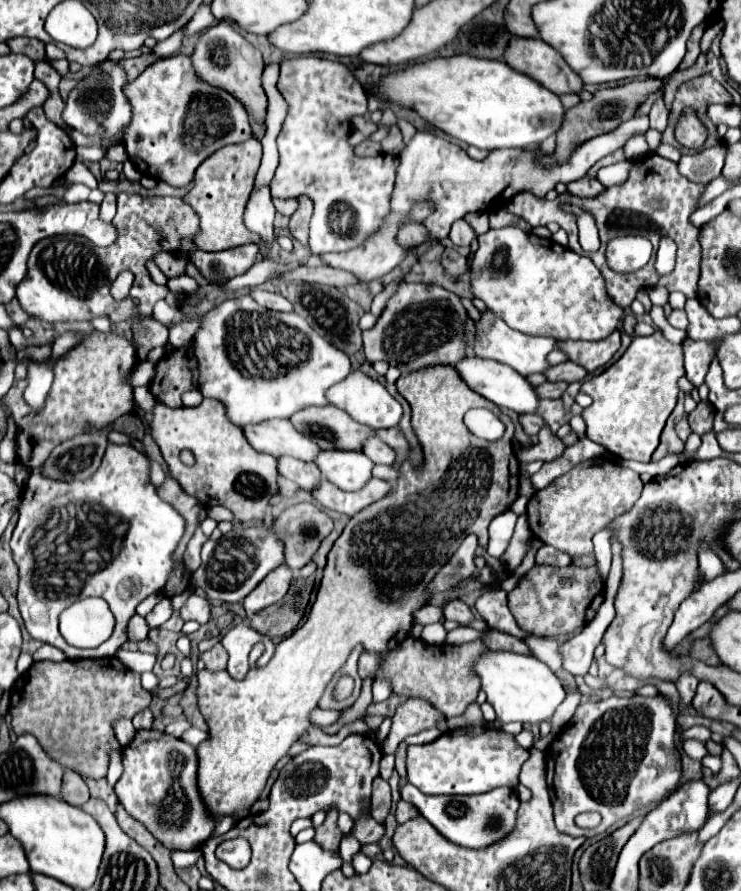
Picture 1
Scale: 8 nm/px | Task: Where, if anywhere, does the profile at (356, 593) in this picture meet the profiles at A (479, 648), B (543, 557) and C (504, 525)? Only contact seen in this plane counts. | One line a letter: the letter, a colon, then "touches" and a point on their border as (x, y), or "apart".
A: touches (388, 652)
B: apart
C: touches (489, 524)

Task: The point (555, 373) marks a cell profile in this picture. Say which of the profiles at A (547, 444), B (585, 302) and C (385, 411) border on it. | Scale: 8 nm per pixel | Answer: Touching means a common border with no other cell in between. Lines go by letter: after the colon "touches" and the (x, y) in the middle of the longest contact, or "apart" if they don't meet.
A: apart
B: apart
C: apart

